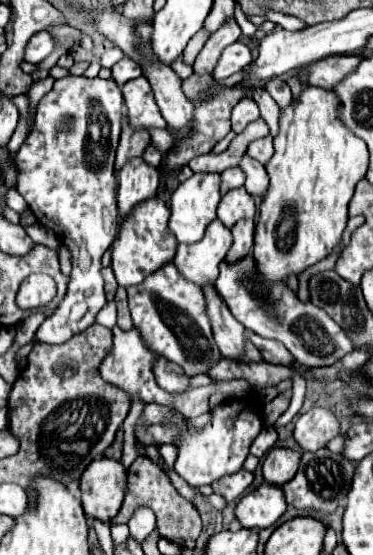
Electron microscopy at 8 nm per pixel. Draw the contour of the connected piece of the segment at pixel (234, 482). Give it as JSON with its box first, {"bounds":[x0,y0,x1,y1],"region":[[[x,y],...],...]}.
{"bounds":[211,469,253,503],"region":[[[243,469],[241,473],[233,473],[233,477],[223,477],[221,481],[215,481],[211,487],[227,503],[231,503],[233,499],[237,499],[245,493],[245,489],[251,485],[251,481],[253,481],[253,475]]]}

